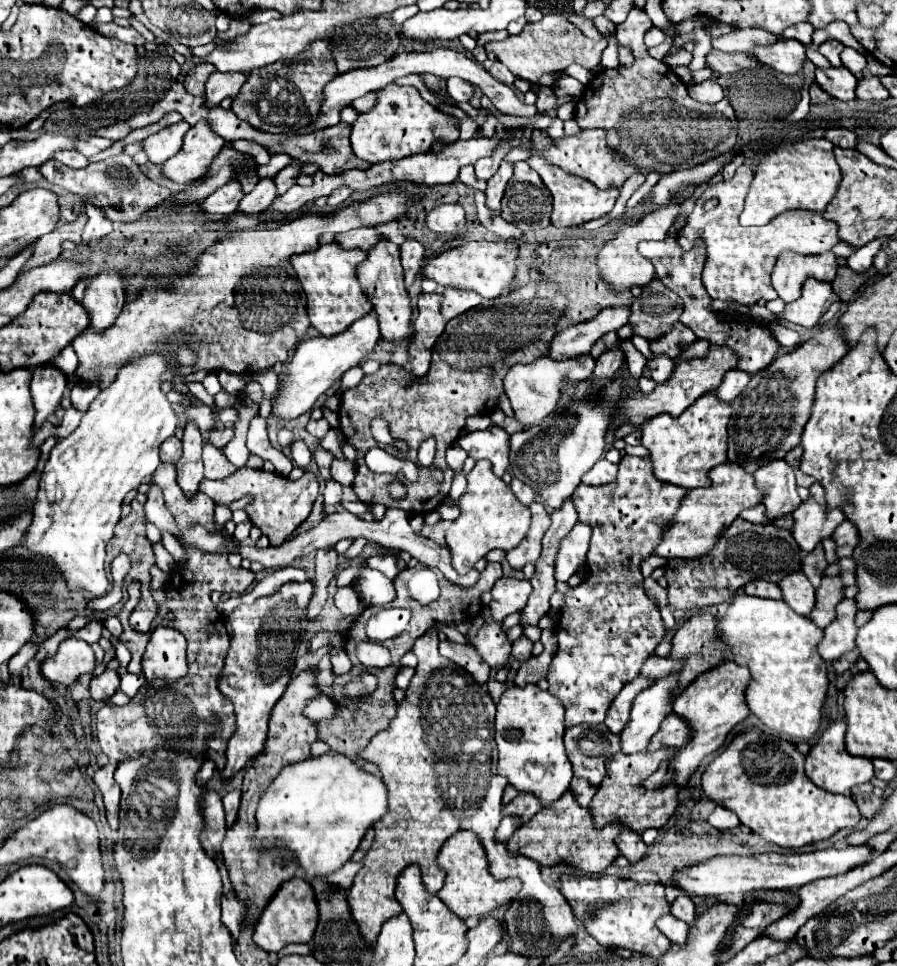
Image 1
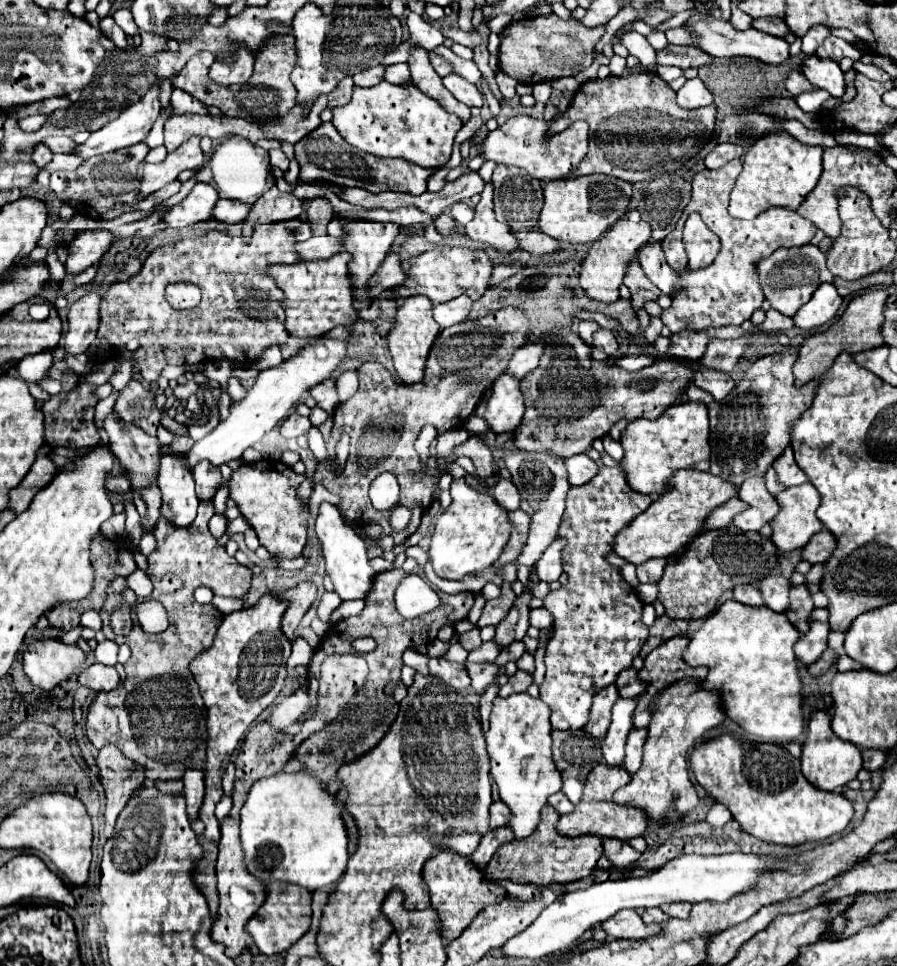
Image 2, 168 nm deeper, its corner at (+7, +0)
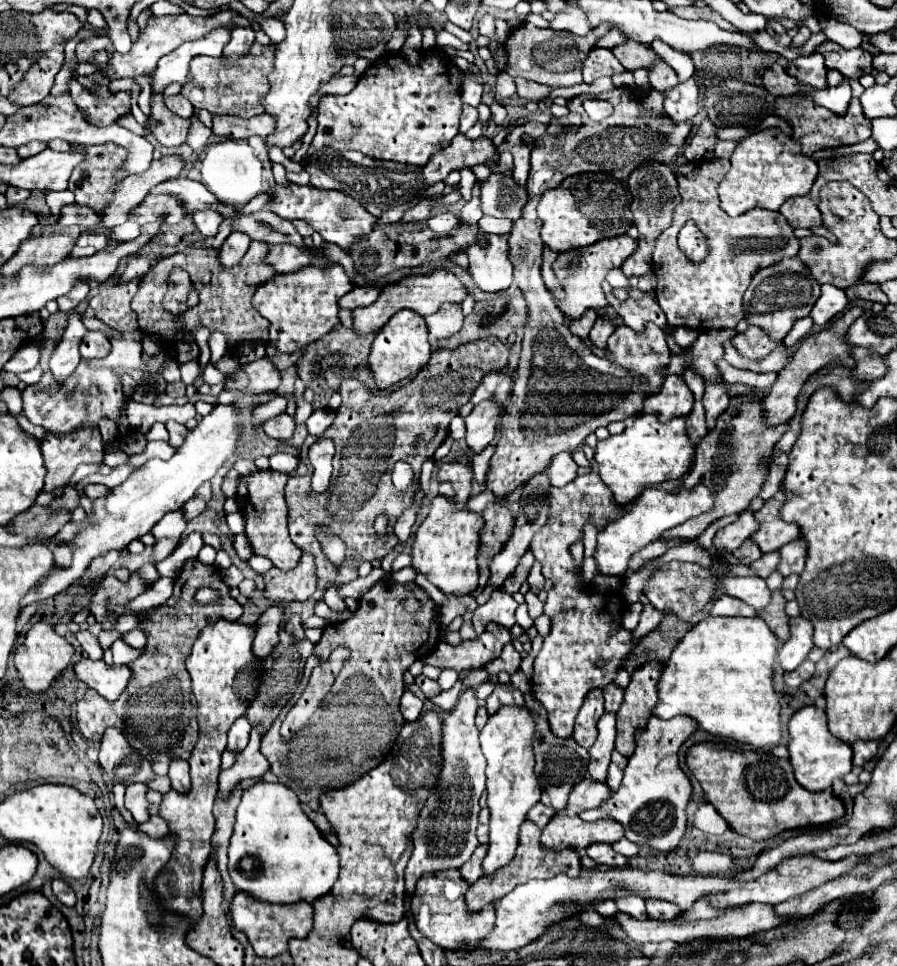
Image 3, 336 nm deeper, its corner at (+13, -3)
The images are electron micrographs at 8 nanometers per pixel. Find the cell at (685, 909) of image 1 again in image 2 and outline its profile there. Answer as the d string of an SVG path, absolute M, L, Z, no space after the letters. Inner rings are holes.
M669 903L669 905L661 905L661 909L669 915L669 917L679 917L685 919L691 911L691 903Z

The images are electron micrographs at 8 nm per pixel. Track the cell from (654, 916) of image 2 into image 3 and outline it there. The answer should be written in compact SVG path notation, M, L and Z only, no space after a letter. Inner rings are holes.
M629 896L627 900L617 900L617 908L619 908L619 912L627 912L629 916L633 916L635 920L647 920L645 900L639 896Z

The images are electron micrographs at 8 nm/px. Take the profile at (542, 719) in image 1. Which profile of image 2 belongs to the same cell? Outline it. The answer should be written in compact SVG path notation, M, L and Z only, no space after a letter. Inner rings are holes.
M515 693L509 697L497 697L493 701L489 731L485 733L487 753L491 759L491 777L499 787L501 801L509 807L513 839L529 837L537 823L539 811L547 799L561 791L561 775L551 759L551 709L527 693Z

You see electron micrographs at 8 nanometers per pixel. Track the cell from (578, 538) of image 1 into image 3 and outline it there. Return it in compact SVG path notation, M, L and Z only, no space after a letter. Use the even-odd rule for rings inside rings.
M535 562L535 564L533 564L533 568L531 568L531 572L529 572L527 582L529 582L529 586L531 586L531 592L539 594L539 592L543 590L545 576L543 576L543 572L541 572L541 564L539 564L539 562Z

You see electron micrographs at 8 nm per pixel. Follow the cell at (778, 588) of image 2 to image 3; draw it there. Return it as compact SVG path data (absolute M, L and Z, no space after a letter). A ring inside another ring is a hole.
M723 576L723 580L719 580L719 584L721 584L725 594L737 596L745 604L753 606L757 612L763 610L771 602L771 590L767 588L763 578L731 578L731 576Z

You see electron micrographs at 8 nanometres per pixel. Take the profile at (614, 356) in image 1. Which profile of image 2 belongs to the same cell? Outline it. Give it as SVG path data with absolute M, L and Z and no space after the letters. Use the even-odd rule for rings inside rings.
M599 327L599 329L593 333L593 347L599 347L599 349L603 349L605 353L613 355L619 345L617 345L617 339L615 339L615 333L613 333L613 331Z

